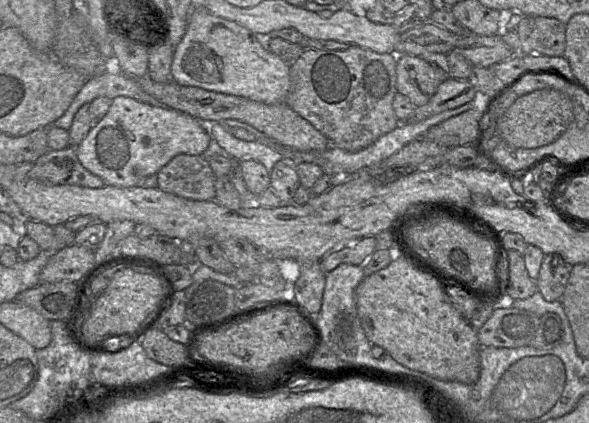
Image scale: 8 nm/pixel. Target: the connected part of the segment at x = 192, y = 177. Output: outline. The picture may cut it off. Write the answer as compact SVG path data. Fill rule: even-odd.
M178 154L157 172L157 187L178 197L209 201L215 196L215 175L202 155Z

